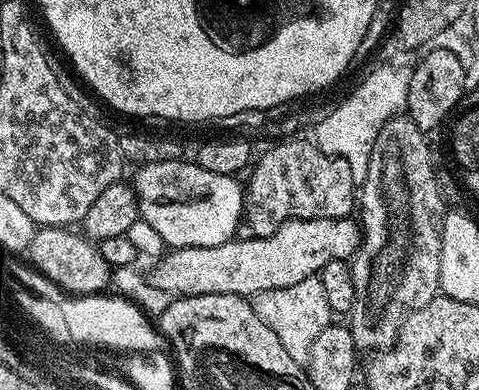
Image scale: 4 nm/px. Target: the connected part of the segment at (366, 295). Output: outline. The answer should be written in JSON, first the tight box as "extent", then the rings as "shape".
{"extent":[350,114,446,350],"shape":[[[397,114],[392,119],[385,122],[381,133],[374,142],[373,152],[369,158],[369,169],[366,173],[364,184],[358,188],[358,220],[363,229],[363,240],[356,254],[352,256],[350,263],[352,267],[353,286],[356,291],[356,300],[353,302],[350,311],[351,343],[360,348],[372,348],[371,350],[383,350],[392,347],[392,343],[398,338],[398,334],[402,330],[404,320],[408,316],[411,309],[426,306],[440,292],[440,267],[442,266],[442,222],[446,205],[444,205],[444,196],[440,193],[440,184],[436,181],[436,168],[432,165],[432,152],[428,149],[429,137],[423,132],[411,116],[407,114]]]}

